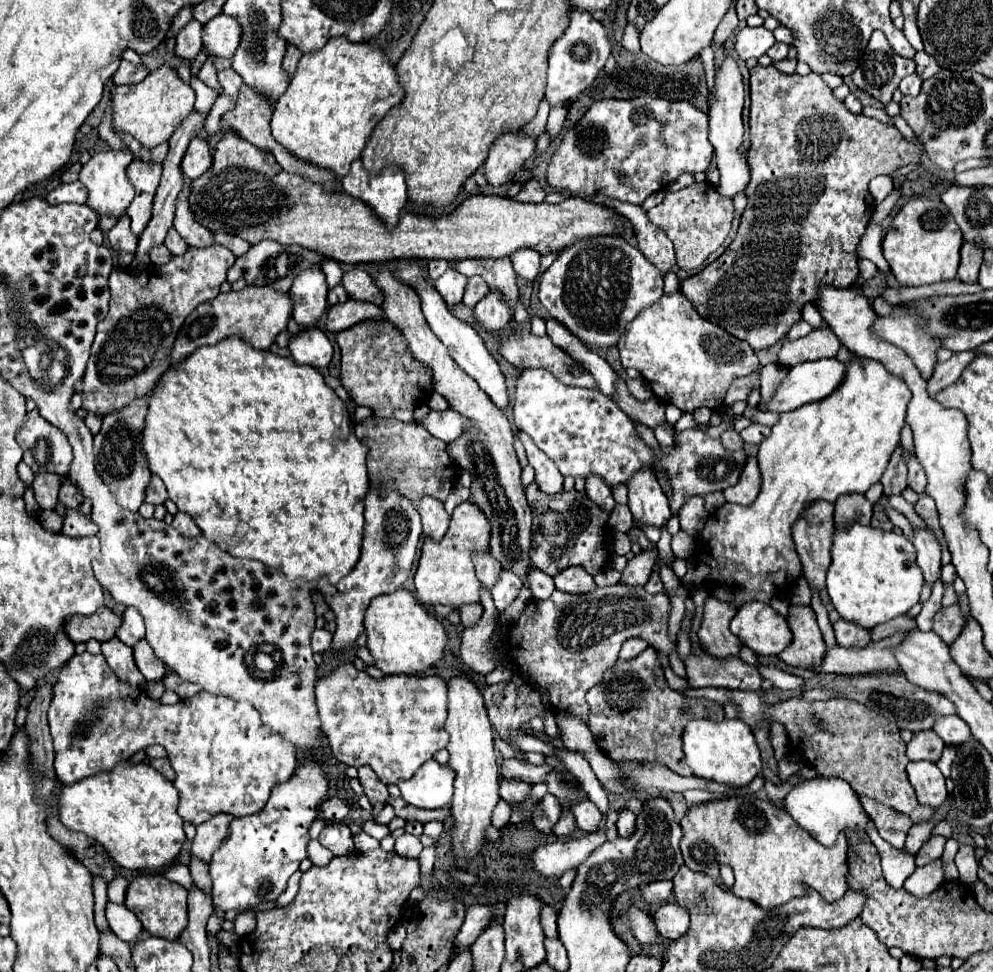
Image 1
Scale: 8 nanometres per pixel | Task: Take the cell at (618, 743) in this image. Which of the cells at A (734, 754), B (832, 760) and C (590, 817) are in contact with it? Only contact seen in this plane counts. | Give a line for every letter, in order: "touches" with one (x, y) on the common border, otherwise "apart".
A: touches (682, 735)
B: touches (704, 698)
C: apart

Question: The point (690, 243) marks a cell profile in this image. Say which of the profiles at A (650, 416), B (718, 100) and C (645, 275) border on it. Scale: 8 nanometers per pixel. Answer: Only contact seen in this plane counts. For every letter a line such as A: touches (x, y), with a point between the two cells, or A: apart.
A: apart
B: touches (720, 194)
C: apart

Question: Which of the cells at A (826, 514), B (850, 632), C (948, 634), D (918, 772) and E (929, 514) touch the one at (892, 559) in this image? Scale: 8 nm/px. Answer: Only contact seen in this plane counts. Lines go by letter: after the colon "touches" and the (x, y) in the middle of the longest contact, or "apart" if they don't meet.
A: touches (831, 559)
B: touches (855, 624)
C: apart
D: apart
E: apart

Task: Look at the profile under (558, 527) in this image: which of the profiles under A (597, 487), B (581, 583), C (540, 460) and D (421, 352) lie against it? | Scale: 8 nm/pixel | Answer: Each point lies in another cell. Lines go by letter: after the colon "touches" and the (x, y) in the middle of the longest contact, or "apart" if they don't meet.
A: touches (595, 504)
B: touches (574, 565)
C: touches (545, 492)
D: touches (529, 553)

